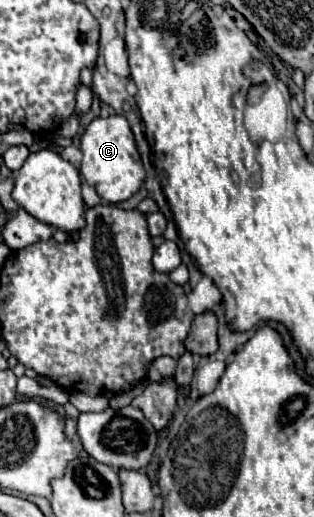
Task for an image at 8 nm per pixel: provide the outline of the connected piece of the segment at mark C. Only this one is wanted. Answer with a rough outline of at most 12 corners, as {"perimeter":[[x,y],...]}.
{"perimeter":[[123,115],[93,119],[81,177],[107,203],[139,191],[145,169]]}

